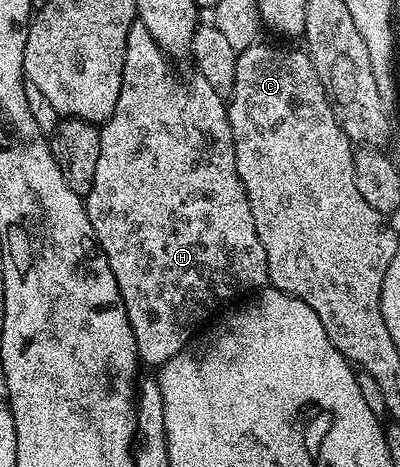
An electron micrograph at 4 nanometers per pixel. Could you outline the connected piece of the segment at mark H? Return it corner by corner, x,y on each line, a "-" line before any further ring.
135,20
126,35
126,55
122,63
122,85
118,91
118,103
107,121
99,126
100,146
98,147
98,167
94,167
94,183
83,198
84,209
88,212
90,223
94,227
96,244
104,252
110,271
114,271
114,279
118,283
120,300
123,304
130,327
136,340
136,355
153,367
165,365
174,355
178,355
189,344
193,336
192,328
211,311
215,305
228,301
231,297
243,298
255,294
269,284
268,268
266,267
266,251
262,251
262,243
258,239
258,231
254,227
254,215
250,215
250,203
246,199
246,191
240,182
234,159
234,139
232,128
228,122
228,106
225,100
206,83
199,75
179,77
172,70
173,62
161,53
158,43
146,31
146,27

